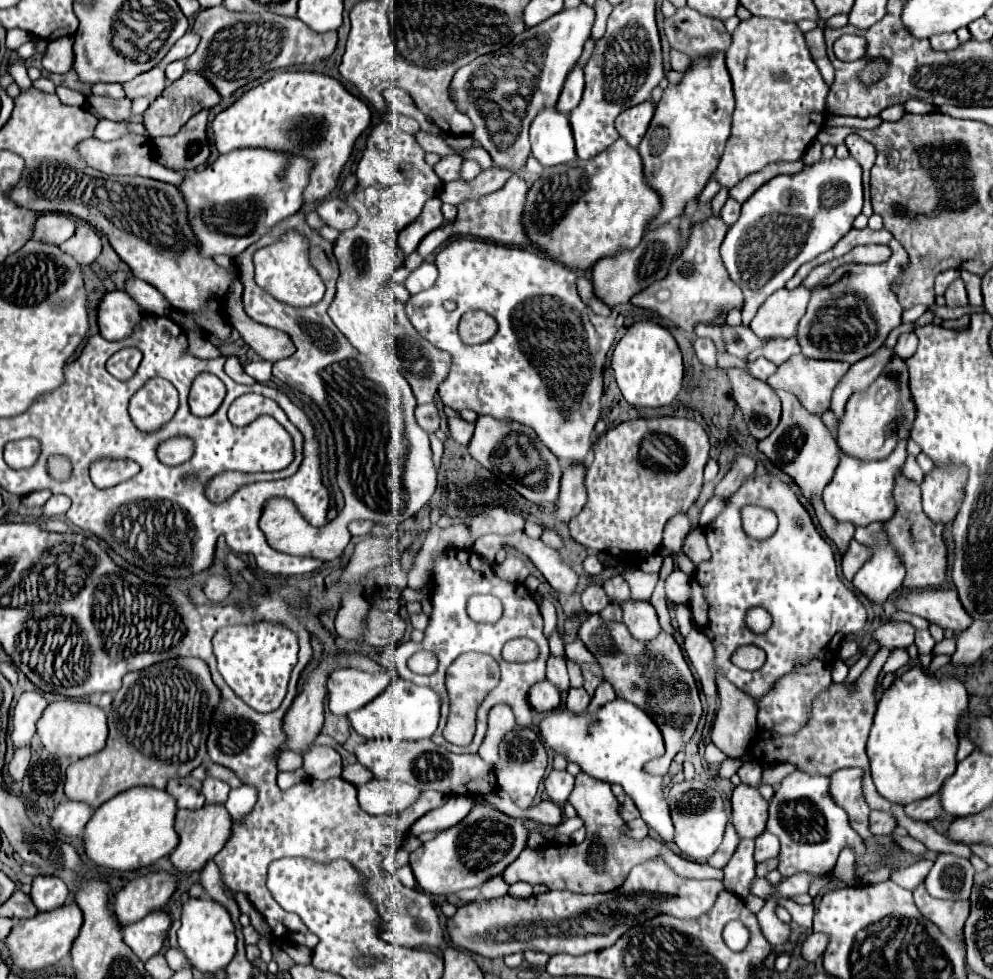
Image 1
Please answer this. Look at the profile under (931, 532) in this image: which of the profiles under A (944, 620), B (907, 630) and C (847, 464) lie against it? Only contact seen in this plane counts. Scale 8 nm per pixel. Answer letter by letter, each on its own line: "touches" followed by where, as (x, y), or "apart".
A: touches (920, 589)
B: apart
C: touches (893, 497)

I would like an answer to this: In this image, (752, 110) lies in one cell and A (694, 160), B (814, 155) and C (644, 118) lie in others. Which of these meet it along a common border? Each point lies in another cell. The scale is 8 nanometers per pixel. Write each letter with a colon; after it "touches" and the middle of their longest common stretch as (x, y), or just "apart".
A: touches (732, 113)
B: touches (807, 147)
C: apart

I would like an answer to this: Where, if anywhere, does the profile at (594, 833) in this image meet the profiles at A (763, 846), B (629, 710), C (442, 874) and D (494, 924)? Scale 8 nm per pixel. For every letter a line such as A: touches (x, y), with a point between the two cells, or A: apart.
A: apart
B: touches (594, 778)
C: touches (513, 860)
D: touches (629, 873)

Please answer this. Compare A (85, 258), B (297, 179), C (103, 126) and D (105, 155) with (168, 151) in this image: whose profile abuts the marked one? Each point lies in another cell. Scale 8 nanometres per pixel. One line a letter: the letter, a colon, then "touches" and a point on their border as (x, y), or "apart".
A: apart
B: touches (198, 167)
C: apart
D: touches (163, 164)

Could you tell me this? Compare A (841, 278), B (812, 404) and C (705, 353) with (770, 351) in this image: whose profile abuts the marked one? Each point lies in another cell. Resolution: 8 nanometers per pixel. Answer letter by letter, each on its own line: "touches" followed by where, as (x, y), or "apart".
A: touches (798, 343)
B: touches (788, 358)
C: apart

